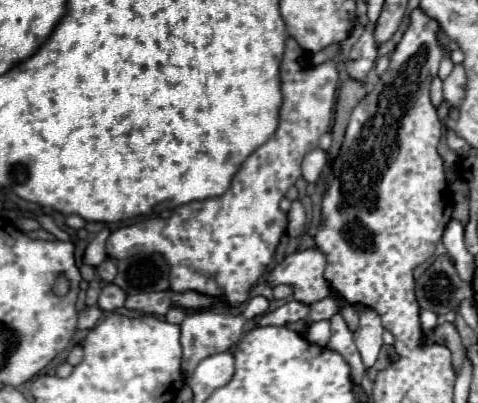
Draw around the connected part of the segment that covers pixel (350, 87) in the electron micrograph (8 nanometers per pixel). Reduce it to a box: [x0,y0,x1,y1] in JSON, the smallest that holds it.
[328,78,368,158]

